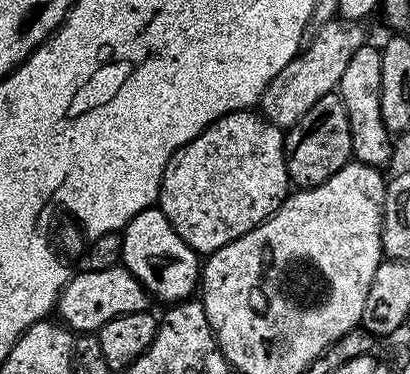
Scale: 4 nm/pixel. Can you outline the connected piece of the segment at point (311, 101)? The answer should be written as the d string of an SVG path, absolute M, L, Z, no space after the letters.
M333 19L319 26L318 33L309 37L300 54L288 62L288 66L284 66L284 70L280 70L280 74L276 74L262 92L261 115L280 129L289 130L293 124L300 122L300 118L304 118L304 114L308 114L308 110L312 110L312 106L316 106L316 102L320 102L320 98L335 91L352 54L367 43L368 36L361 23Z

